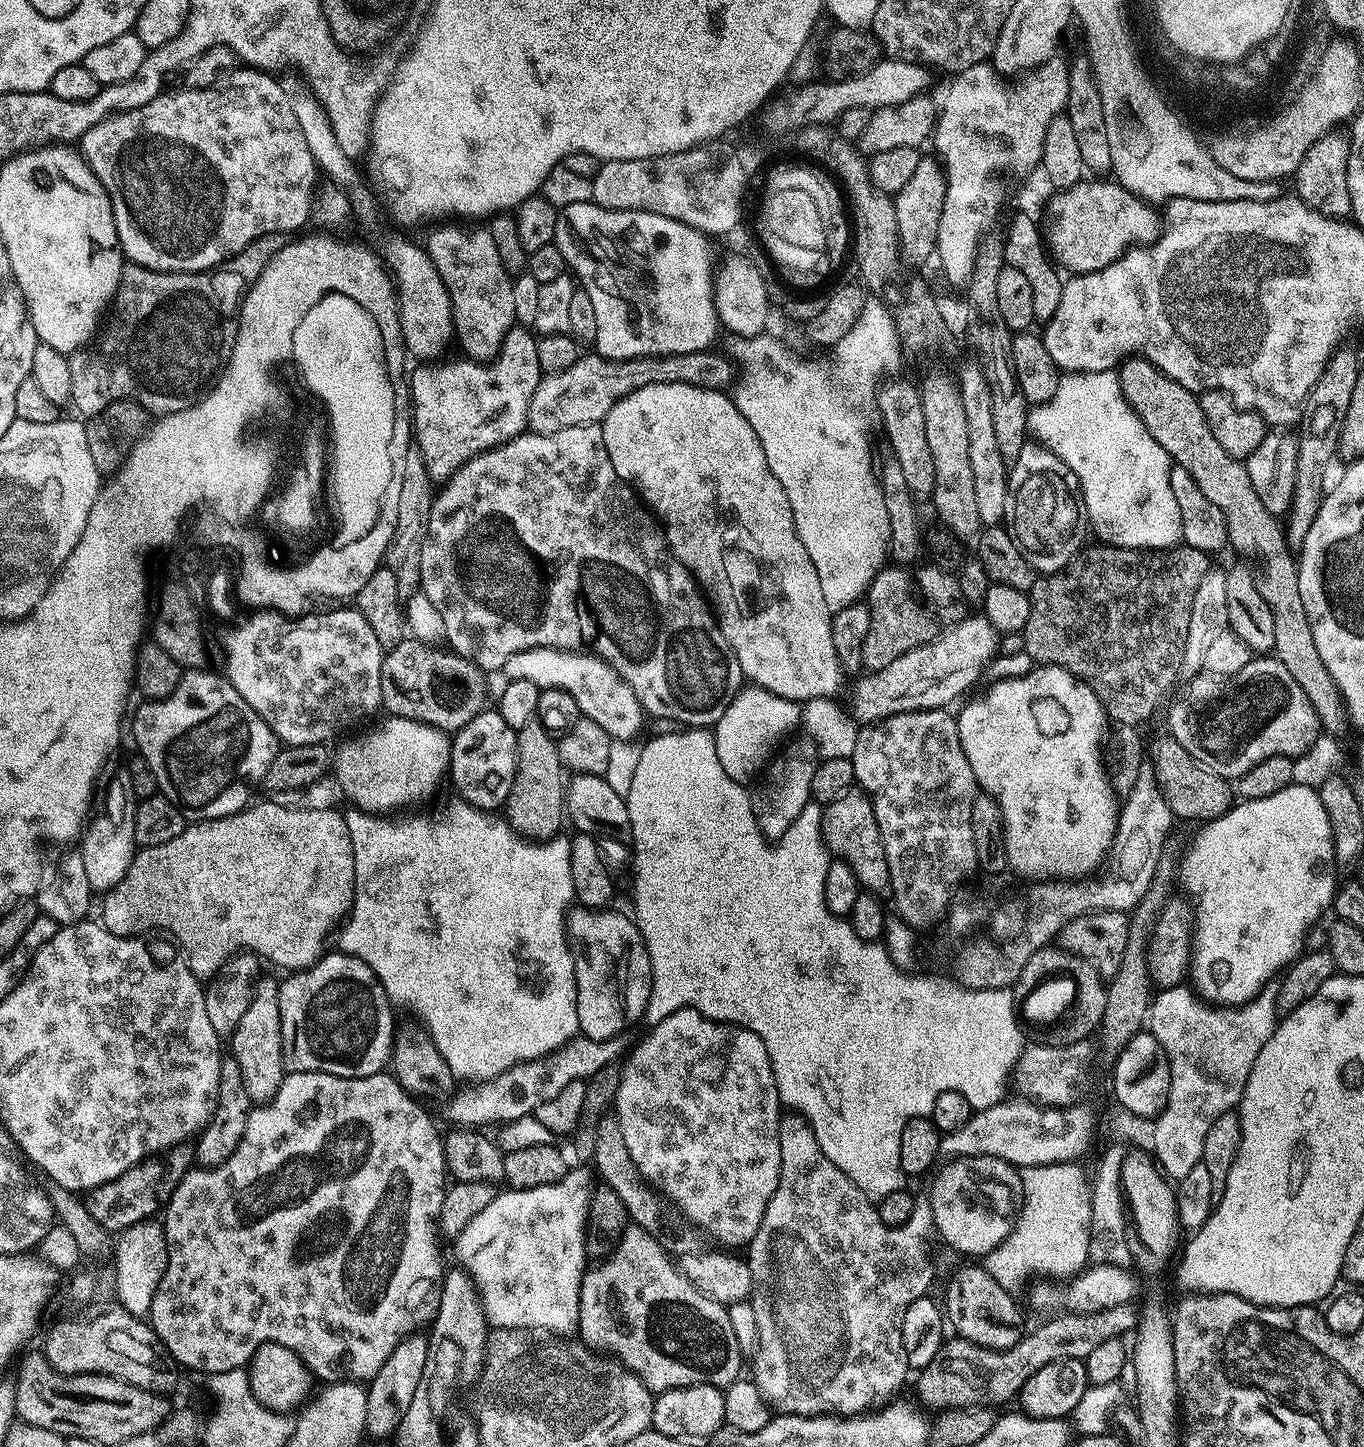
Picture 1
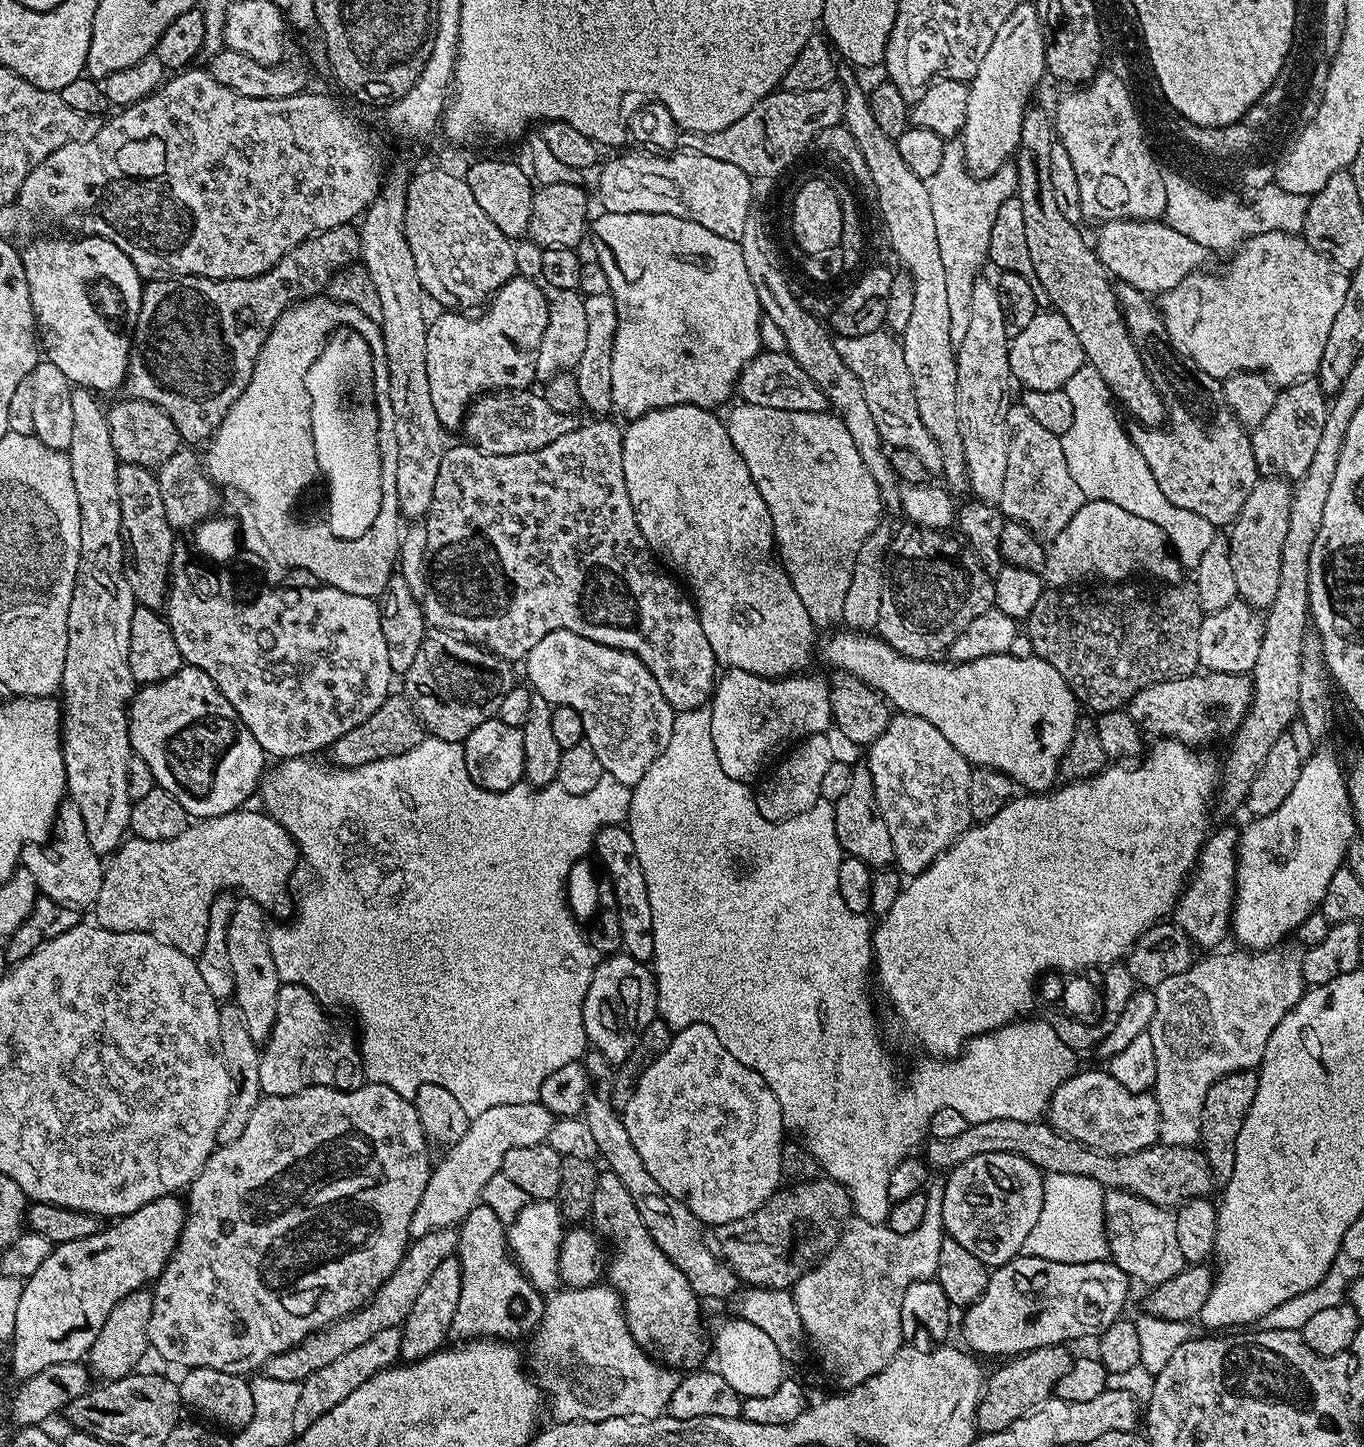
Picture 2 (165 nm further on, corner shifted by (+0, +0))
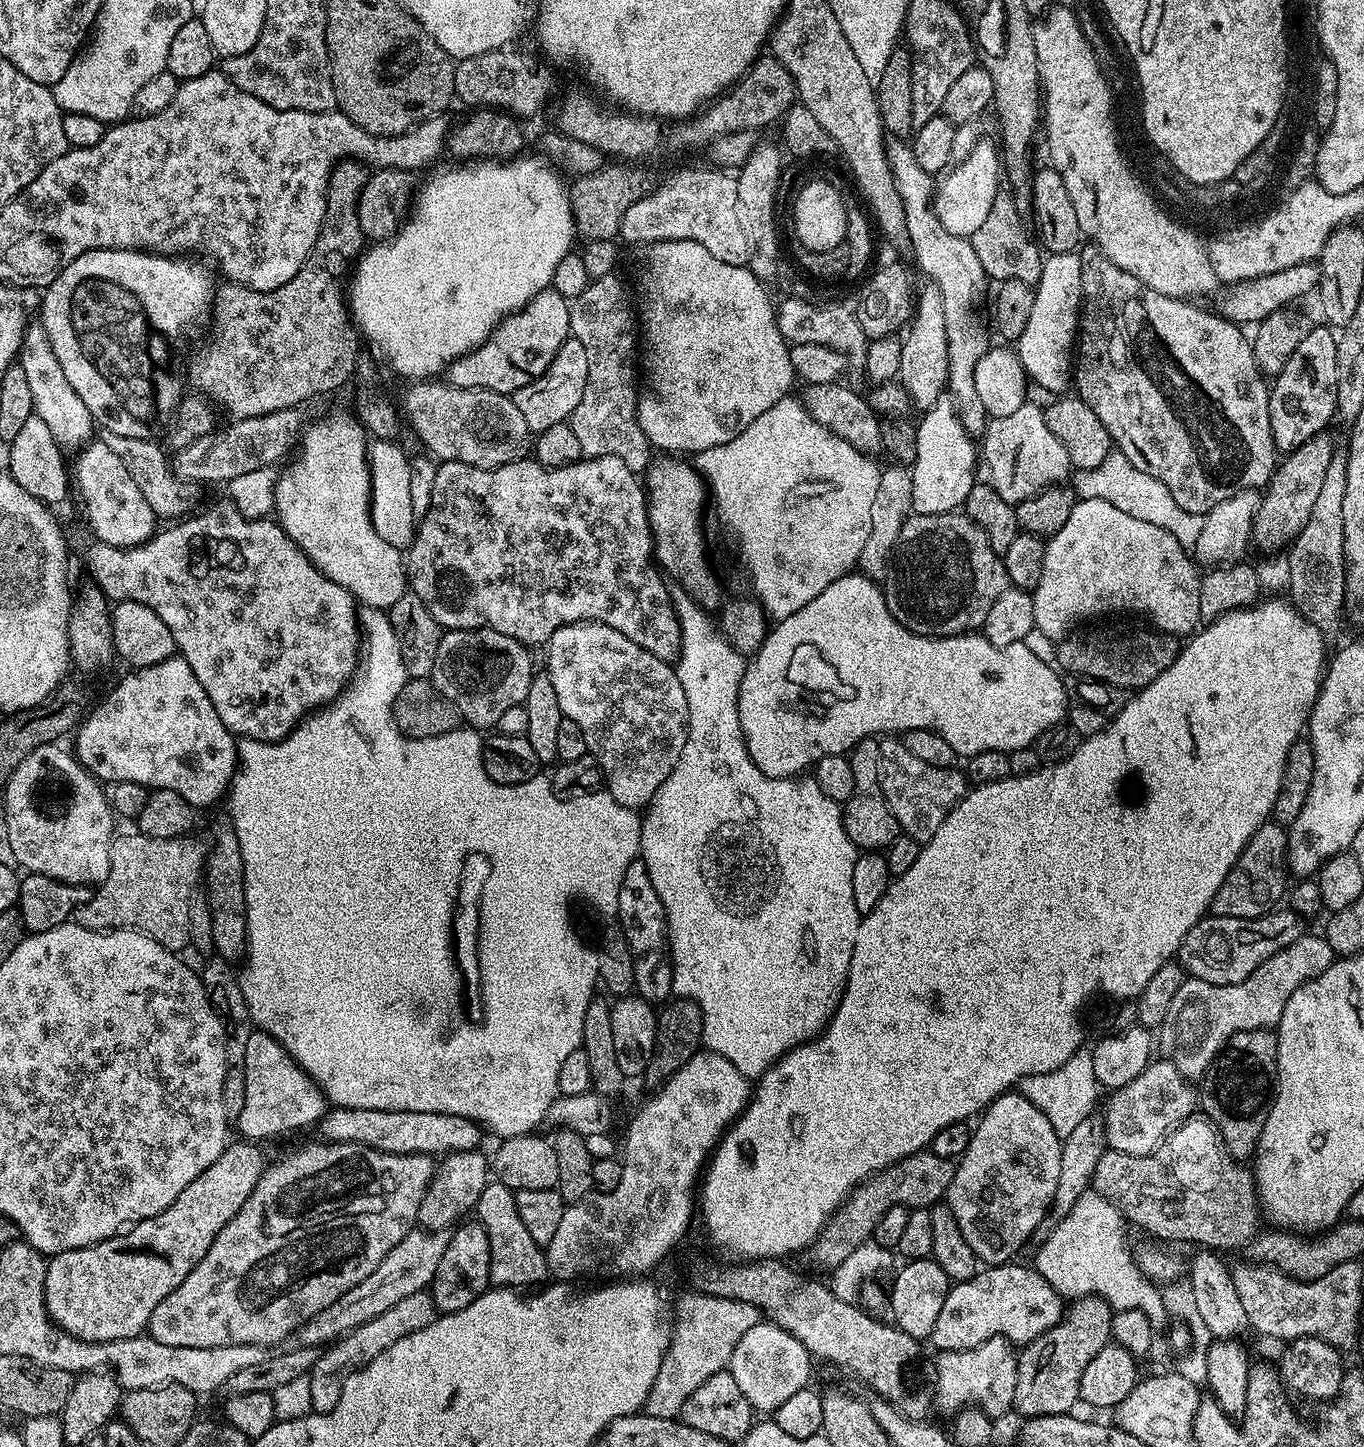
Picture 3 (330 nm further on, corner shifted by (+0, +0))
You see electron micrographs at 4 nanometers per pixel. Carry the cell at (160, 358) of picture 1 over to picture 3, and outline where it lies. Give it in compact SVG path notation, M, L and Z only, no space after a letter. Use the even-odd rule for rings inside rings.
M342 160L332 167L328 179L326 214L320 227L320 236L314 242L306 262L278 290L263 292L241 284L224 282L215 289L214 303L210 313L212 341L208 349L196 360L189 370L187 379L197 393L201 393L213 405L224 407L232 420L245 420L265 416L283 408L304 406L307 400L340 388L348 379L353 379L358 363L356 344L348 337L350 332L350 309L346 303L346 281L350 269L366 247L362 226L358 226L358 198L362 186L366 186L370 175L369 165L359 160Z

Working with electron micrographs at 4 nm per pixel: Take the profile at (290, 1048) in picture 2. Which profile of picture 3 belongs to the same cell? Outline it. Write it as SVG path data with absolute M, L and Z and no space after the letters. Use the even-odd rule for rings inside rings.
M253 1030L250 1042L246 1042L246 1058L244 1059L244 1077L246 1078L246 1102L242 1106L242 1114L238 1127L245 1141L261 1142L272 1140L275 1136L284 1136L287 1132L296 1132L299 1128L319 1125L330 1105L320 1088L296 1064L296 1060L268 1032Z

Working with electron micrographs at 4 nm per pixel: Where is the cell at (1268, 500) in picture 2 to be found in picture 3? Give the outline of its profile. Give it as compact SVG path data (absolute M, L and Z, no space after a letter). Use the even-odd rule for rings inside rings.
M1327 431L1320 432L1302 446L1298 446L1295 452L1287 453L1277 463L1272 479L1268 481L1263 489L1257 512L1253 514L1252 540L1256 548L1258 546L1268 548L1264 550L1283 549L1285 546L1291 545L1299 532L1306 526L1306 518L1310 518L1310 510L1314 510L1314 501L1317 500L1318 494L1322 490L1322 482L1326 479L1326 469L1330 467L1330 462L1334 458L1338 447L1337 441L1332 441L1328 435Z

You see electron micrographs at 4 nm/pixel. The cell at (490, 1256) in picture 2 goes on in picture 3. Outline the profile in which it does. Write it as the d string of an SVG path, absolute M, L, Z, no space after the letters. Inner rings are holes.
M490 1182L482 1190L482 1198L476 1203L474 1212L488 1230L493 1285L520 1290L523 1284L532 1284L539 1276L549 1275L546 1256L542 1254L538 1242L530 1238L530 1230L522 1227L522 1218L518 1218L516 1194L511 1188L499 1182Z

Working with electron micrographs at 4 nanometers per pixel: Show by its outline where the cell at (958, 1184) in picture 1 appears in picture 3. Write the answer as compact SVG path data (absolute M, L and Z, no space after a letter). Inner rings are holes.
M1019 1090L1004 1092L975 1121L970 1146L956 1164L946 1203L950 1210L954 1210L962 1238L966 1238L970 1250L974 1250L977 1261L988 1266L1009 1263L1015 1257L1012 1255L1035 1234L1044 1215L1049 1215L1058 1190L1058 1170L1062 1166L1061 1143L1061 1133L1050 1126L1050 1118L1046 1118L1046 1114L1042 1114L1042 1110L1038 1110L1038 1106Z

